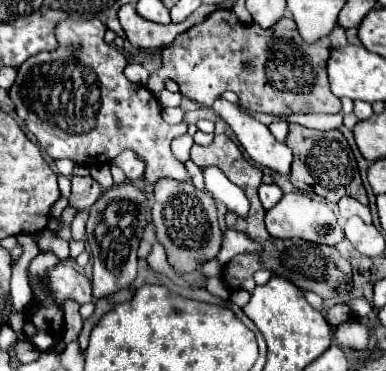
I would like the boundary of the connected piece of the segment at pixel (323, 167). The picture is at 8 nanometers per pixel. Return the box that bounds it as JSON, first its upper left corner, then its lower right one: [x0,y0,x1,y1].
[285,124,367,204]

